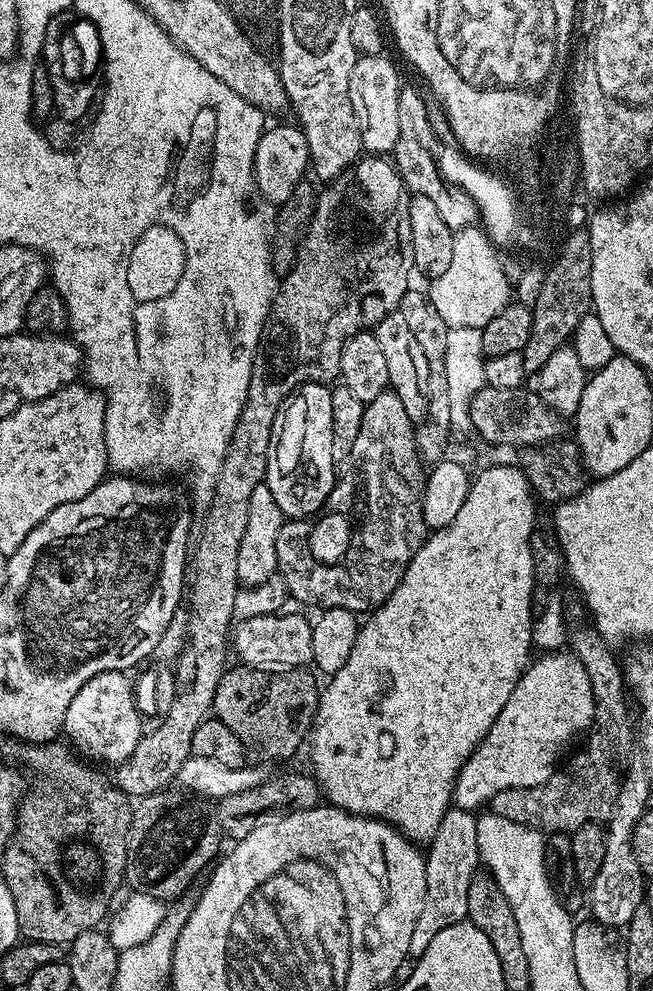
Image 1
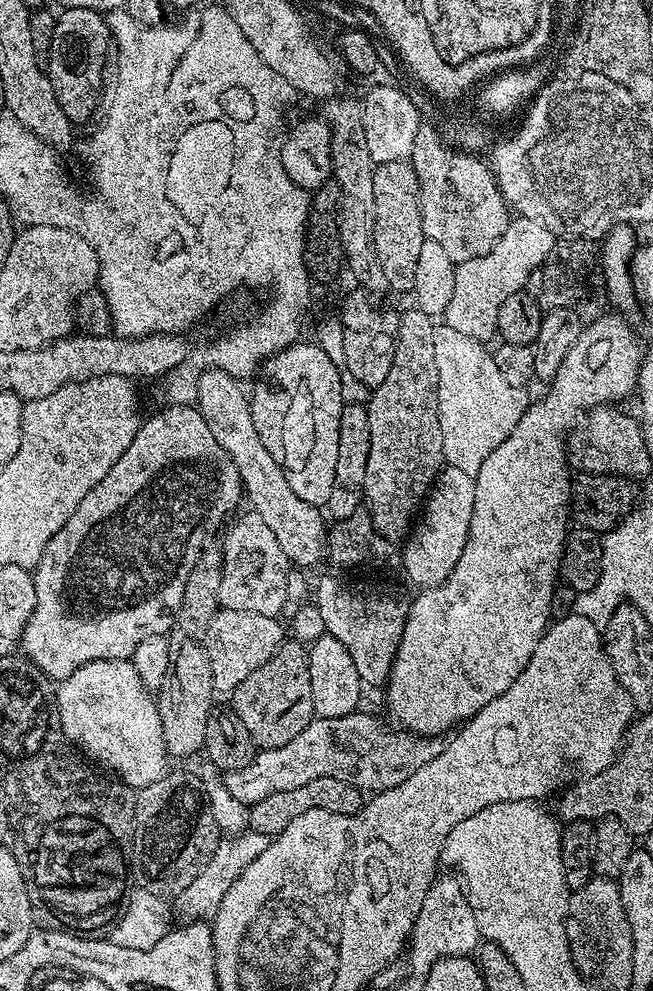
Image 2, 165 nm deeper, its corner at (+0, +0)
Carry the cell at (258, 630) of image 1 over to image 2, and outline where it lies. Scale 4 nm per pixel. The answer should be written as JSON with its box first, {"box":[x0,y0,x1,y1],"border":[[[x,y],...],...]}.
{"box":[204,608,286,694],"border":[[[220,608],[210,622],[210,630],[206,634],[204,645],[208,647],[208,657],[210,658],[210,674],[214,678],[214,686],[217,693],[230,694],[242,682],[242,678],[247,678],[262,666],[262,662],[269,660],[273,654],[280,649],[281,644],[286,639],[286,628],[280,625],[281,621],[274,616],[266,614],[250,614],[246,610],[230,610]]]}

